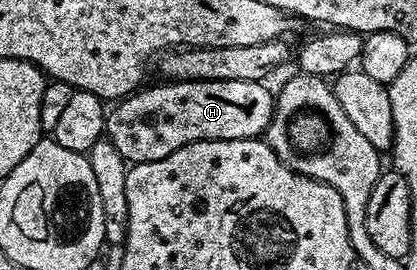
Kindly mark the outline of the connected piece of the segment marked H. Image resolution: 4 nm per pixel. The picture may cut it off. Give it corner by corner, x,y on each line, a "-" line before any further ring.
179,80
161,82
154,88
142,87
114,103
108,109
105,121
105,136
114,144
130,165
151,162
175,154
191,142
204,140
252,140
260,137
269,129
273,117
274,93
265,89
262,81
255,82
219,82
218,80

